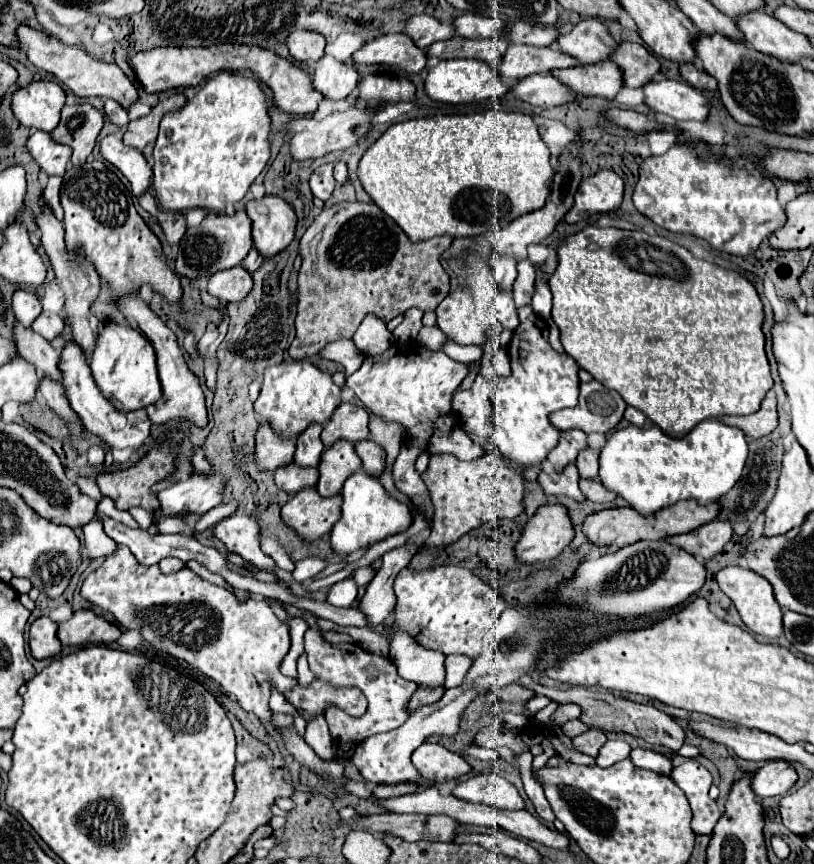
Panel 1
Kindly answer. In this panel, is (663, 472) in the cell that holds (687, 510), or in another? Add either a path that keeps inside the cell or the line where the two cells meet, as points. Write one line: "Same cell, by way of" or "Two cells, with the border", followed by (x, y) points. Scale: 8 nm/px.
Two cells, with the border (629, 506), (638, 513), (648, 516), (660, 509), (671, 507), (682, 501), (696, 500), (697, 504), (700, 505), (718, 502)

